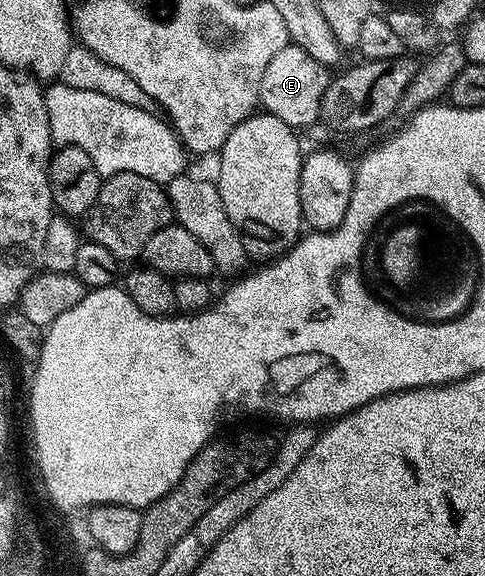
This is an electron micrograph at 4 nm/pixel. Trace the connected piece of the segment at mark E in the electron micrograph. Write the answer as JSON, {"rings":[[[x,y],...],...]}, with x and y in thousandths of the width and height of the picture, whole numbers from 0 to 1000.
{"rings":[[[598,76],[592,83],[584,83],[584,90],[573,90],[559,102],[559,111],[551,111],[551,125],[542,125],[542,139],[534,146],[536,189],[559,201],[575,201],[584,215],[606,222],[637,219],[645,210],[652,214],[662,201],[666,160],[674,160],[680,134],[680,123],[666,111],[658,111],[649,97],[633,97],[625,83]]]}

